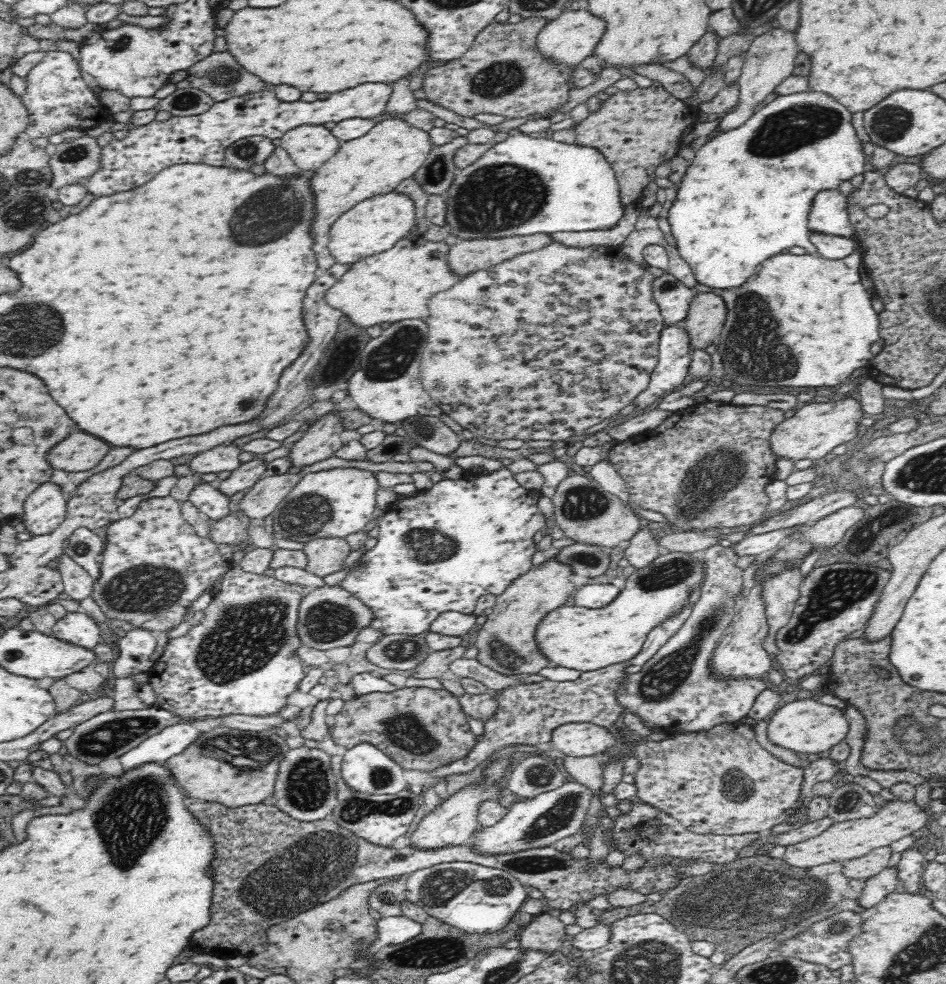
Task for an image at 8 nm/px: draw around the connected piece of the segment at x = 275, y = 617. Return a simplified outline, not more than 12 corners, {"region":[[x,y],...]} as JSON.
{"region":[[239,566],[147,673],[184,723],[278,715],[307,590]]}

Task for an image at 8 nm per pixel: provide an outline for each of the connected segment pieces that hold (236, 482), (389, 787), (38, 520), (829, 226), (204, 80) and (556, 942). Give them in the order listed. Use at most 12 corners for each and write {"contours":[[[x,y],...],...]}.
{"contours":[[[264,458],[233,470],[217,489],[228,497],[247,491],[262,478]],[[373,744],[341,761],[343,781],[366,794],[407,788],[404,768]],[[42,483],[24,504],[32,537],[50,534],[65,520],[68,496]],[[818,193],[810,232],[852,237],[848,196]],[[228,51],[190,66],[192,87],[215,102],[266,90]],[[536,915],[519,937],[522,950],[553,952],[566,940],[558,916]]]}

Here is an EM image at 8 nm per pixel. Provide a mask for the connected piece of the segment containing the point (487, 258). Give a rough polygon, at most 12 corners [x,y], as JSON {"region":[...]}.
{"region":[[550,234],[462,240],[448,266],[462,278],[540,250]]}

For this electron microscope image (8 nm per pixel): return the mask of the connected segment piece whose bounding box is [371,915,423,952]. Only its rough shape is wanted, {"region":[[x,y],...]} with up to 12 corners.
{"region":[[407,916],[382,917],[372,951],[416,938],[423,925]]}

